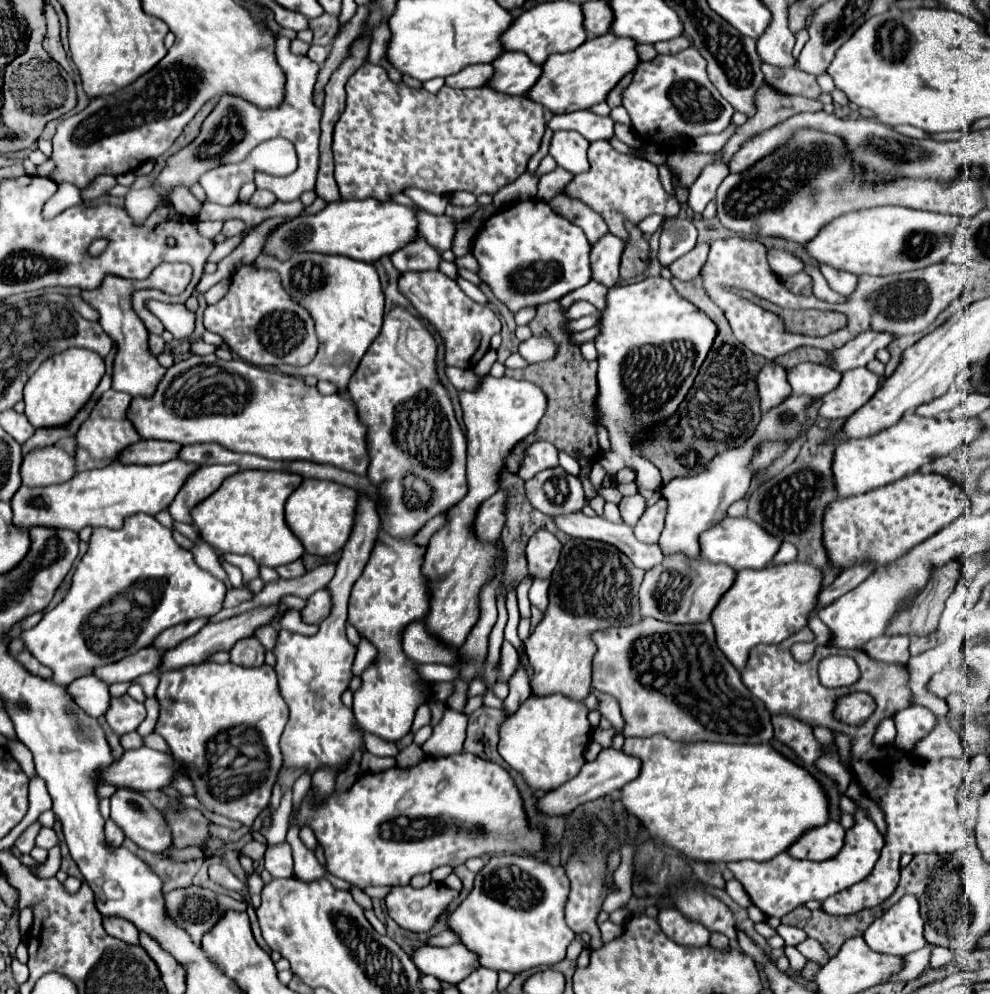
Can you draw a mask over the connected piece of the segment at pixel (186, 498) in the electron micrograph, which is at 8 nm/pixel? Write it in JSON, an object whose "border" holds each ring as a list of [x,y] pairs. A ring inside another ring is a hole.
{"border":[[[229,464],[229,466],[199,466],[197,470],[193,470],[187,480],[183,482],[181,490],[177,492],[175,500],[171,502],[169,506],[169,512],[175,520],[179,522],[187,522],[191,524],[191,516],[189,516],[189,510],[205,500],[207,496],[211,496],[219,486],[221,482],[235,474],[239,470],[237,464]]]}

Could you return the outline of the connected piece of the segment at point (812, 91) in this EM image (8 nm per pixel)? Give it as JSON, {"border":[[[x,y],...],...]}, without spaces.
{"border":[[[763,62],[761,70],[765,74],[765,80],[781,92],[801,94],[801,96],[807,96],[807,98],[817,98],[821,94],[821,88],[815,82],[815,76],[803,72],[797,64],[787,66],[787,68],[779,68],[779,66]]]}

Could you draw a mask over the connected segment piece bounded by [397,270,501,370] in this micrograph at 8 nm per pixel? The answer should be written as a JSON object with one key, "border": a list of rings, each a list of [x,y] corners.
{"border":[[[403,272],[397,280],[399,292],[413,304],[417,314],[431,322],[445,344],[445,362],[457,368],[475,366],[483,354],[489,350],[489,340],[493,334],[501,332],[501,320],[489,306],[473,302],[459,284],[445,276],[443,272]]]}

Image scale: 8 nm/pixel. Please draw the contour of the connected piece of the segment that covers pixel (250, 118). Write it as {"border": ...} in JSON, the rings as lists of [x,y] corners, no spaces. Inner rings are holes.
{"border":[[[277,36],[277,50],[275,50],[277,62],[281,64],[281,68],[287,76],[287,84],[285,84],[287,94],[285,94],[281,108],[259,110],[259,108],[253,108],[251,104],[245,104],[245,100],[237,100],[235,96],[223,96],[219,100],[219,104],[215,106],[215,110],[203,122],[201,134],[187,148],[179,150],[175,156],[171,156],[167,160],[167,166],[157,180],[161,184],[161,188],[165,190],[165,194],[169,194],[169,190],[173,190],[177,184],[183,184],[189,188],[209,168],[215,168],[219,164],[229,164],[229,162],[243,162],[255,146],[259,146],[265,140],[277,138],[277,136],[293,142],[297,156],[299,156],[299,168],[293,174],[289,174],[287,178],[277,178],[277,176],[269,176],[269,174],[267,174],[267,178],[255,178],[257,188],[271,190],[277,196],[277,200],[281,200],[281,202],[297,200],[301,196],[301,192],[315,188],[315,178],[317,178],[317,168],[319,168],[317,144],[319,144],[321,110],[317,110],[317,106],[313,104],[313,86],[315,86],[315,78],[319,72],[319,64],[315,64],[307,56],[293,54],[289,44],[291,44],[289,38]]]}

